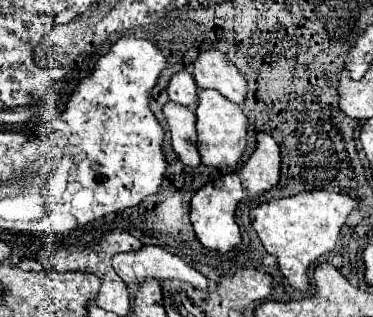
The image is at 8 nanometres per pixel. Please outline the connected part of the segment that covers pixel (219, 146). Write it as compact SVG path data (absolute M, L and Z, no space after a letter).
M207 89L199 91L195 115L197 115L197 149L203 165L217 169L229 169L239 165L247 149L247 131L249 131L249 119L241 111L241 107L231 103L219 91Z

